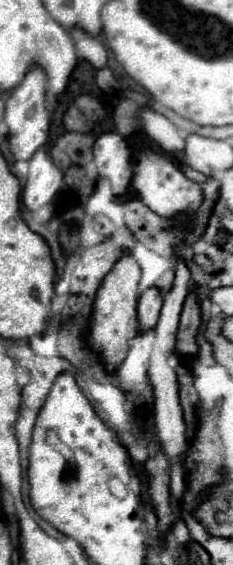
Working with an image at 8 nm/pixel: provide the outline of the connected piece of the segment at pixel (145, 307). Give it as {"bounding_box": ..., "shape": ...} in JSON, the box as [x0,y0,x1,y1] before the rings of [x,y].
{"bounding_box":[138,288,162,330],"shape":[[[148,288],[142,292],[140,300],[138,300],[138,322],[140,322],[140,330],[150,330],[156,326],[158,322],[158,314],[162,308],[162,290],[160,288]]]}

